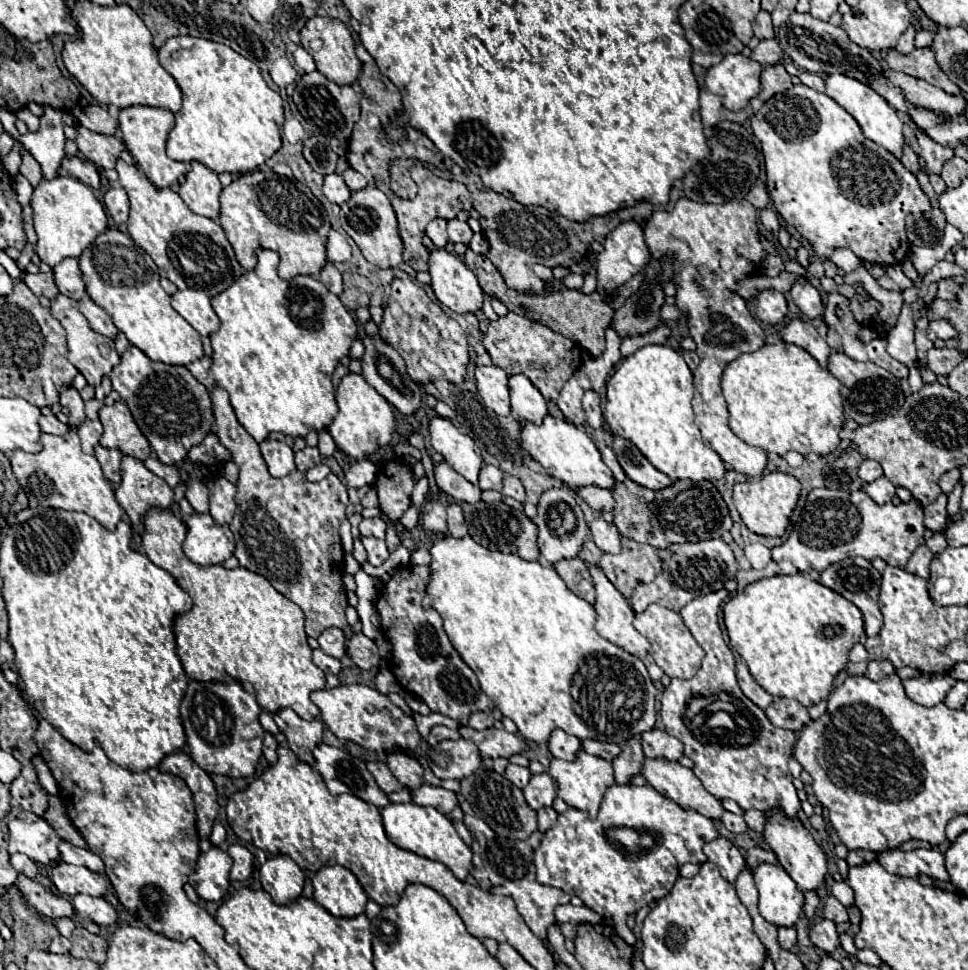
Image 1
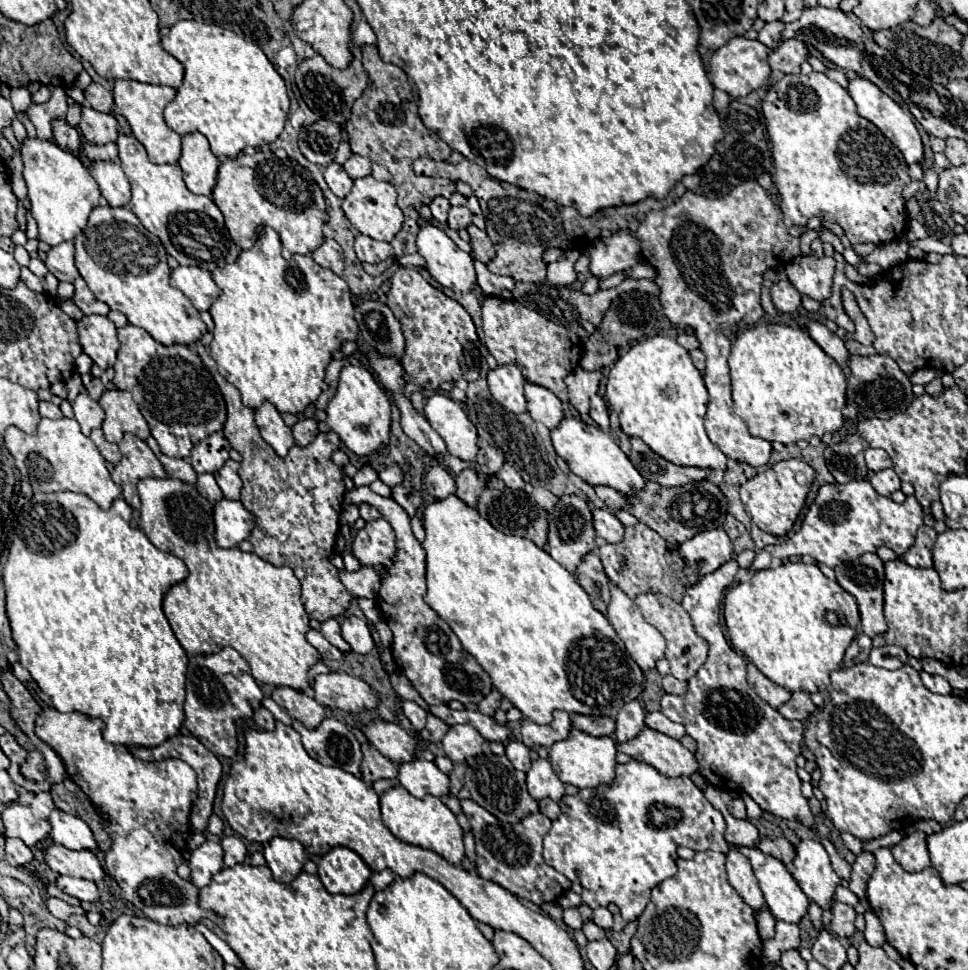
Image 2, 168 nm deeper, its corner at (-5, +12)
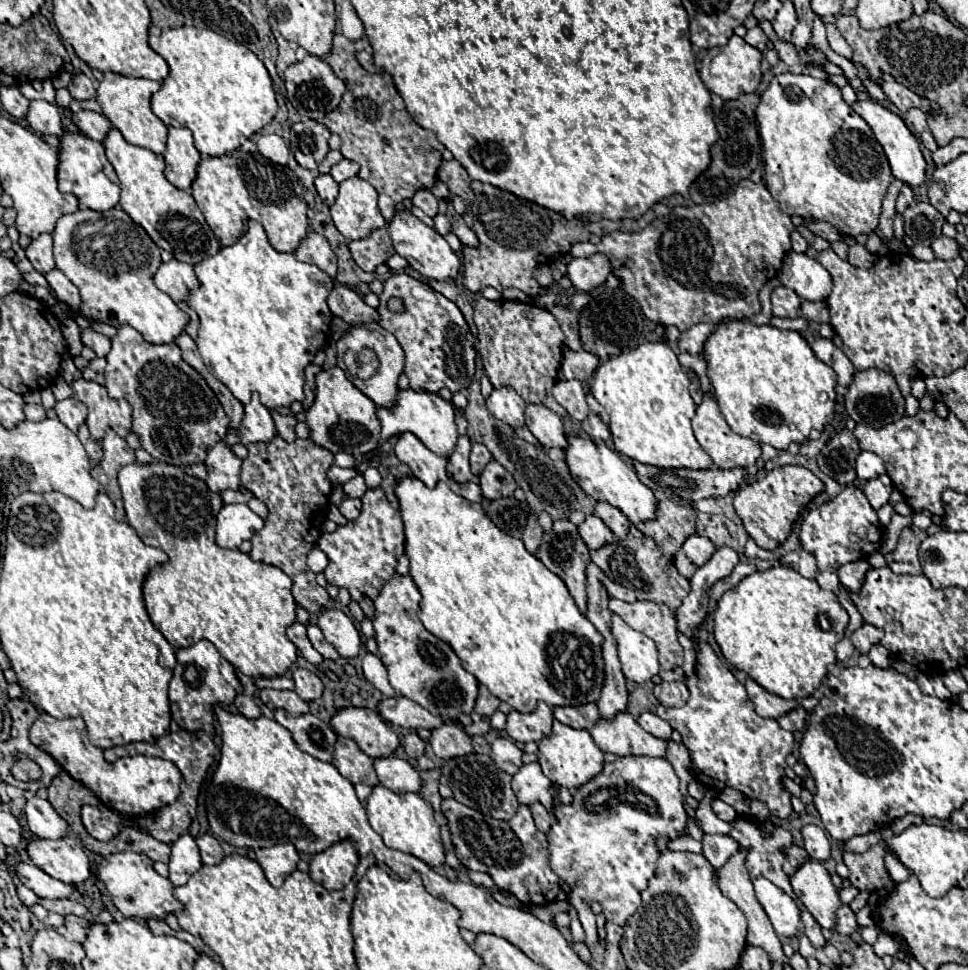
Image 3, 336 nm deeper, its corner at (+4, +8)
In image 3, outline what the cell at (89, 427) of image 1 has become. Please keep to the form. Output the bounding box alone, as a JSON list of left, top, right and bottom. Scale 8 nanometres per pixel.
[55,398,87,434]

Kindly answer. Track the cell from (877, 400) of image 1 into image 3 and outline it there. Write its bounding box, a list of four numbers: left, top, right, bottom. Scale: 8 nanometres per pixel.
[845,368,905,428]

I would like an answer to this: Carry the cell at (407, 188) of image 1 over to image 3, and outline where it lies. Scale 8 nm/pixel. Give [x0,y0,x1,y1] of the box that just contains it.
[437,162,647,298]

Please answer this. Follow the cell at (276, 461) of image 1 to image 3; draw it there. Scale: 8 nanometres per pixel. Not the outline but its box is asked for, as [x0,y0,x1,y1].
[239,392,277,444]

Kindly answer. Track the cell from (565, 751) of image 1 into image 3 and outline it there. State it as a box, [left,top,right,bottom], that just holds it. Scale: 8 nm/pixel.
[507,704,553,742]

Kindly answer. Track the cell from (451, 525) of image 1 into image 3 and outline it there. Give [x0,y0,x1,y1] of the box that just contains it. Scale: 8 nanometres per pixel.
[447,436,473,484]

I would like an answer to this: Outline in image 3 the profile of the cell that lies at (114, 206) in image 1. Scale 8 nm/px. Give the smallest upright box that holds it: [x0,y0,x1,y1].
[59,132,119,212]

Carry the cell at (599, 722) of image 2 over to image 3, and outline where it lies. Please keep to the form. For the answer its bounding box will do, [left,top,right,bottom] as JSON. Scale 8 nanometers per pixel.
[553,704,599,730]

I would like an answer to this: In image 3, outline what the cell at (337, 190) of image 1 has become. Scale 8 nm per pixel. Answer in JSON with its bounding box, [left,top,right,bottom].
[315,174,339,206]

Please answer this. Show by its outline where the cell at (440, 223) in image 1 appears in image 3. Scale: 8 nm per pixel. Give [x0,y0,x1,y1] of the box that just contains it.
[413,190,437,218]

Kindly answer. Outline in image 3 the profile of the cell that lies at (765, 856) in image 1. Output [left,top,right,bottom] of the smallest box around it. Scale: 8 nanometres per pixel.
[781,846,807,876]

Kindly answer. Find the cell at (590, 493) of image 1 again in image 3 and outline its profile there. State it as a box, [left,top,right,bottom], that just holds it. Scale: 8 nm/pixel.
[595,502,631,538]

